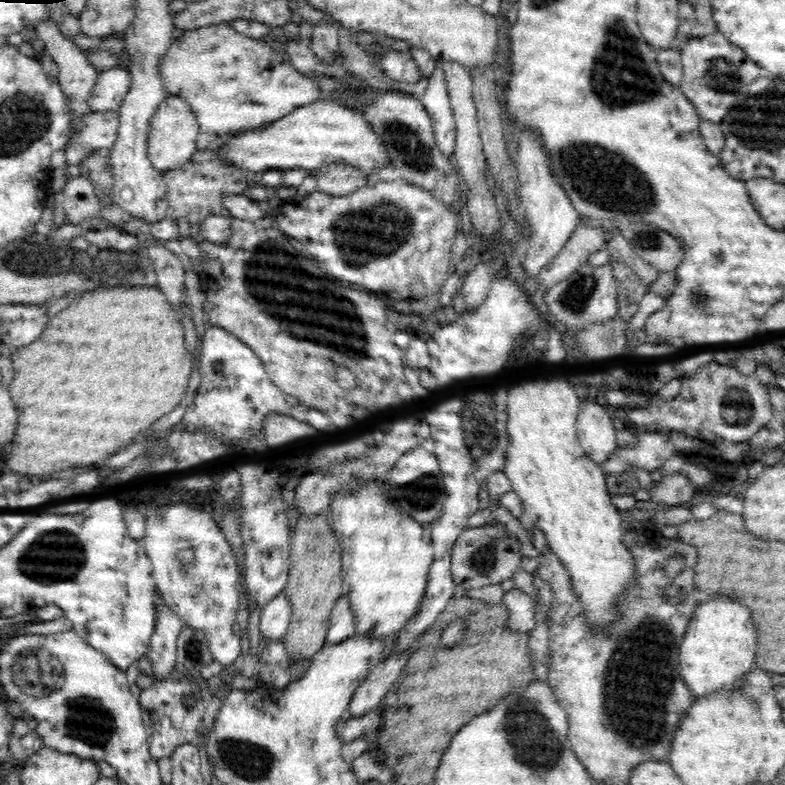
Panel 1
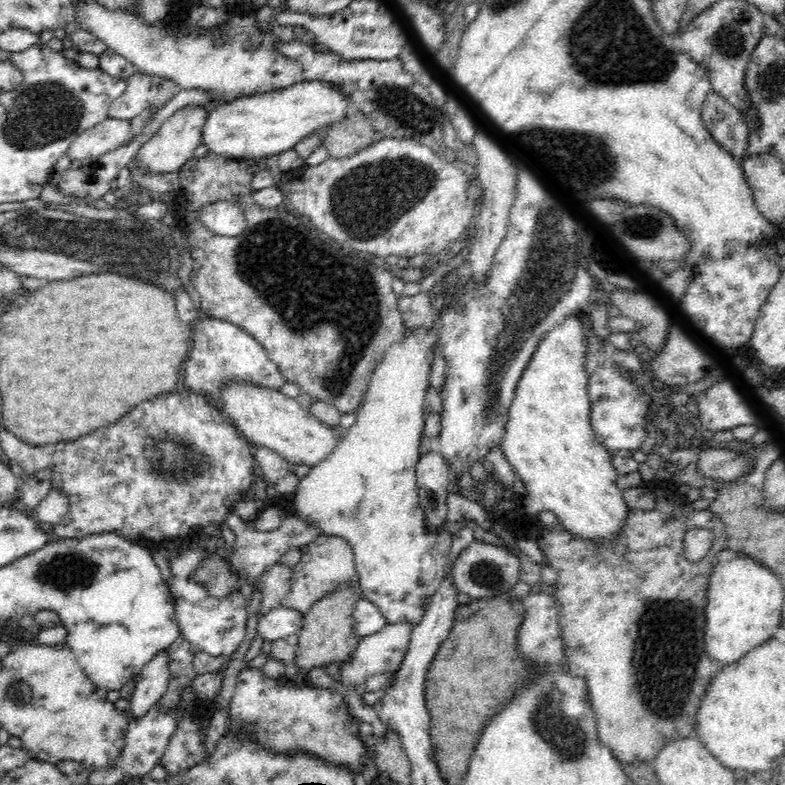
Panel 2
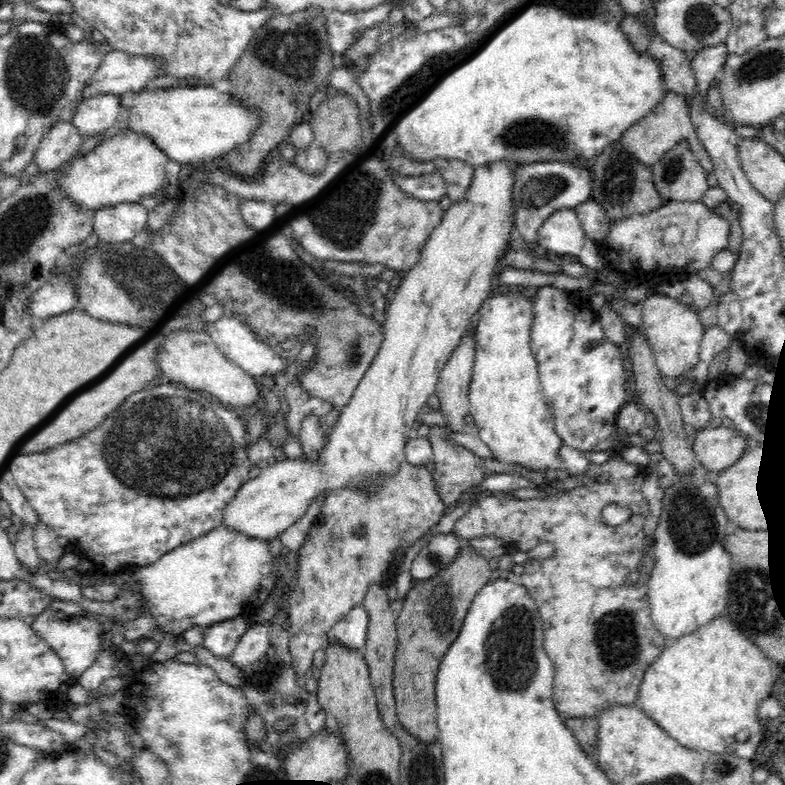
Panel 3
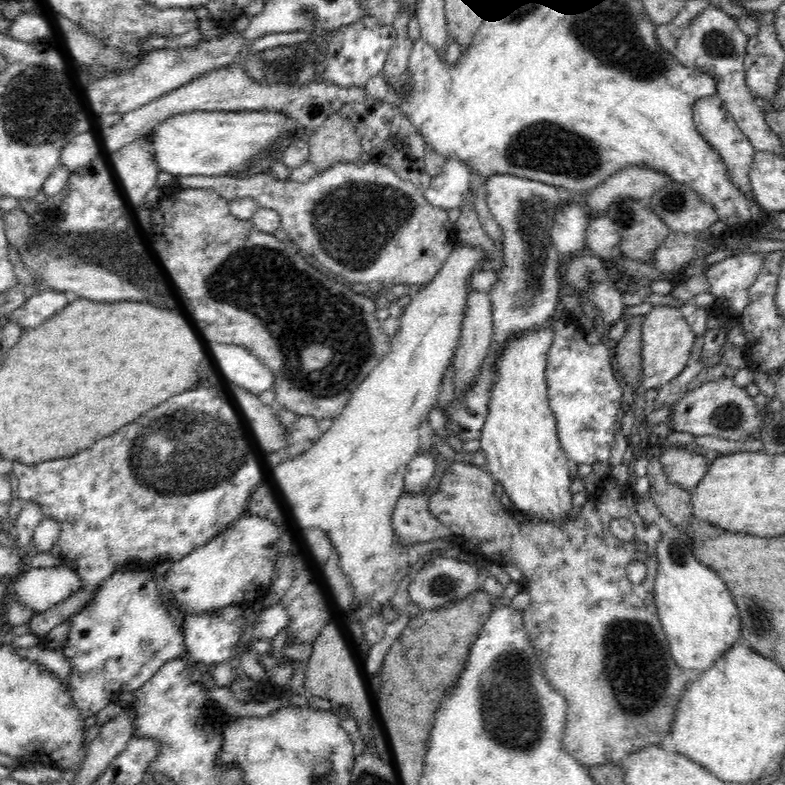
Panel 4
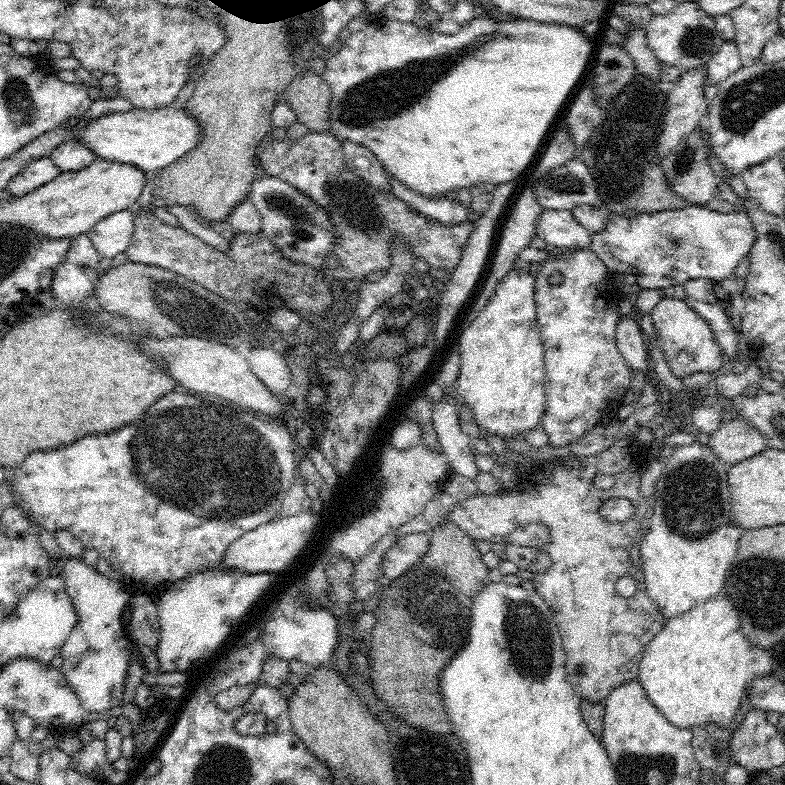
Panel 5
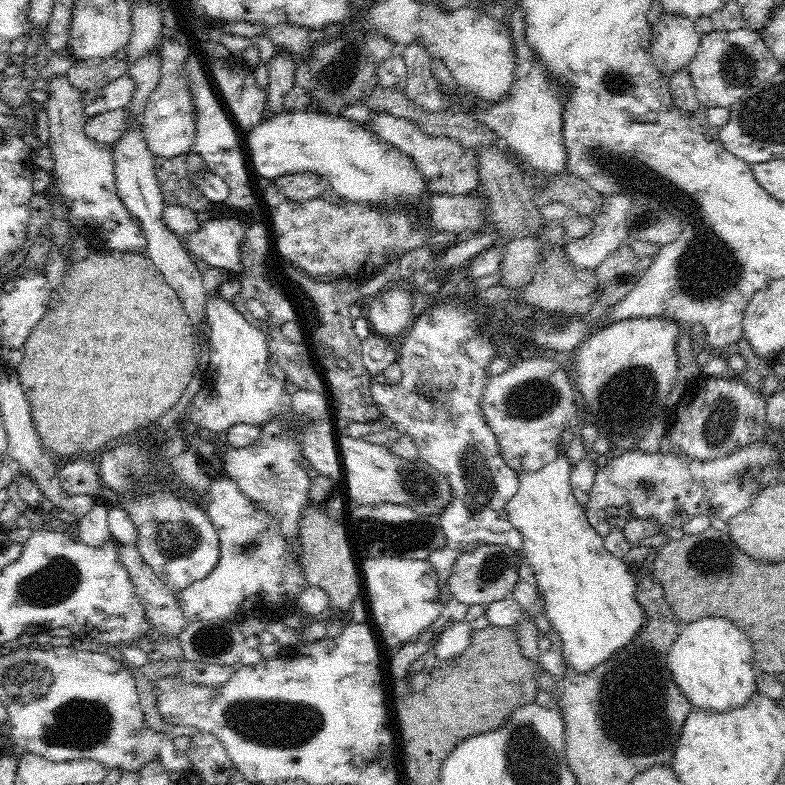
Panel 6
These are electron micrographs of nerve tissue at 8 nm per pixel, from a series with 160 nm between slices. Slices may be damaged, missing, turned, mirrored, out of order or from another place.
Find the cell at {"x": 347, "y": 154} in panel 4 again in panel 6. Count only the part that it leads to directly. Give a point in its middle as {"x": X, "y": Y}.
{"x": 302, "y": 187}

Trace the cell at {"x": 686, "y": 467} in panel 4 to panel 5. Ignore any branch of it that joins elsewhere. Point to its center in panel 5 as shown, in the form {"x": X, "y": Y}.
{"x": 736, "y": 440}

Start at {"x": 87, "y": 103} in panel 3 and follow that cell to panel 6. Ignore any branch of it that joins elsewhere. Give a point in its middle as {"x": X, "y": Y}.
{"x": 114, "y": 97}

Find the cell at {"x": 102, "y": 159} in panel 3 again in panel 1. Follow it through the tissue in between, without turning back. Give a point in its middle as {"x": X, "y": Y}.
{"x": 174, "y": 138}

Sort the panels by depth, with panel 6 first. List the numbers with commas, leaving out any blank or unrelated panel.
6, 1, 2, 4, 3, 5

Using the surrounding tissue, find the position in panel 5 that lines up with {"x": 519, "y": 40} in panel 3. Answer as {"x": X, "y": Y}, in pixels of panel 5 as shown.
{"x": 524, "y": 78}

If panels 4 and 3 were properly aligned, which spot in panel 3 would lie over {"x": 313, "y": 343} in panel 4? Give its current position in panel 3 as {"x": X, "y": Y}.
{"x": 310, "y": 326}

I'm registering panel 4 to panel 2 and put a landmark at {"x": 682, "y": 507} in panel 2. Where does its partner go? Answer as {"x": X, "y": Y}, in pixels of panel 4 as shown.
{"x": 634, "y": 524}

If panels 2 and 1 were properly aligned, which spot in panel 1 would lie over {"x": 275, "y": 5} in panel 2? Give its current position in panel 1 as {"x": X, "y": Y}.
{"x": 265, "y": 18}

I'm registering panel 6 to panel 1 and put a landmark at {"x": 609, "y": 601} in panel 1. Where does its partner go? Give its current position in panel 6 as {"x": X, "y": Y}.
{"x": 598, "y": 610}

